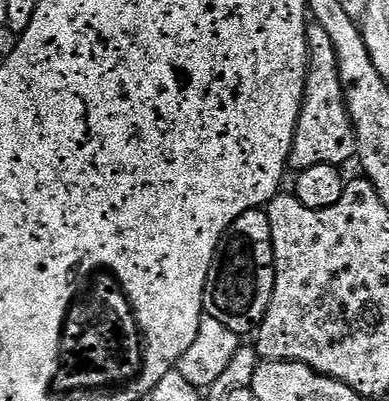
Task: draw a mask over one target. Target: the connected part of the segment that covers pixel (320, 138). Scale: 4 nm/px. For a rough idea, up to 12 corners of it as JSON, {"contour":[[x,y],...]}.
{"contour":[[307,26],[307,81],[290,167],[344,166],[355,131],[337,49]]}

